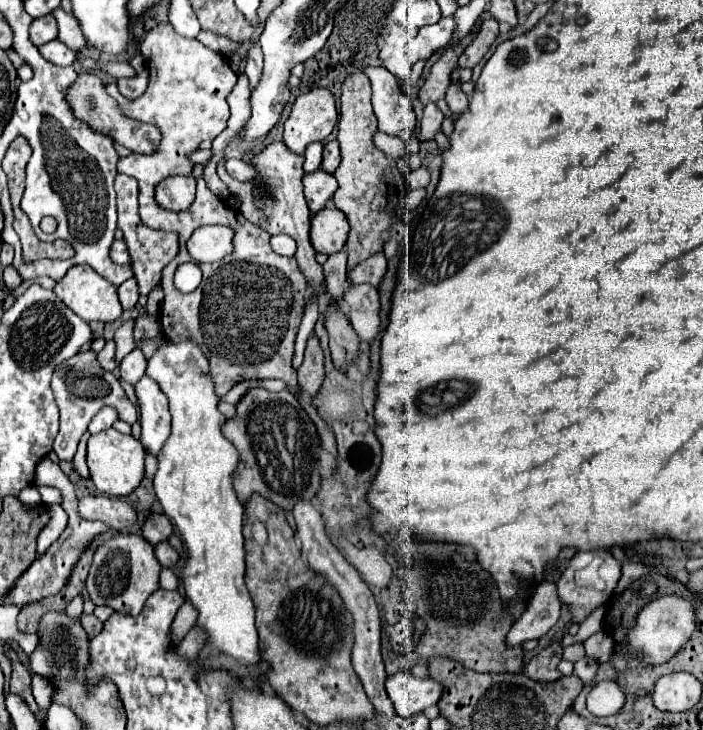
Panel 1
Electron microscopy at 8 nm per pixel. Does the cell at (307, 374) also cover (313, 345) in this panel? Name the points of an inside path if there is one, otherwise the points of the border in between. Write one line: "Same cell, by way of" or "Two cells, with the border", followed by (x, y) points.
Same cell, by way of (308, 360)

